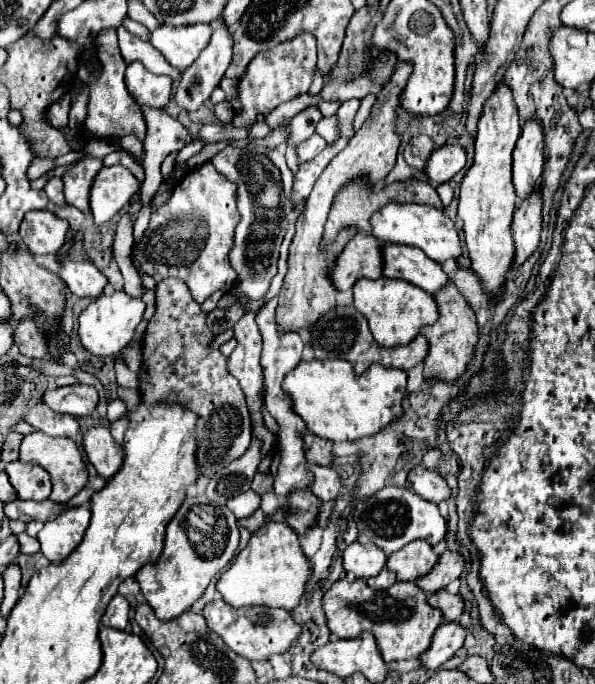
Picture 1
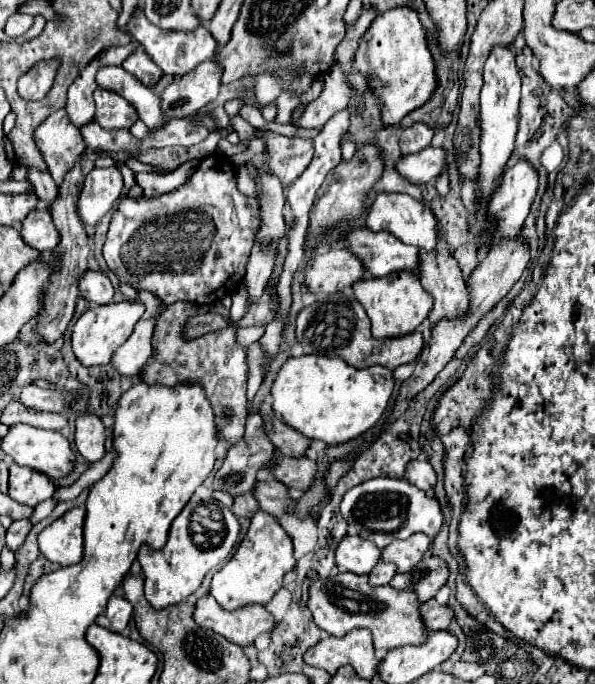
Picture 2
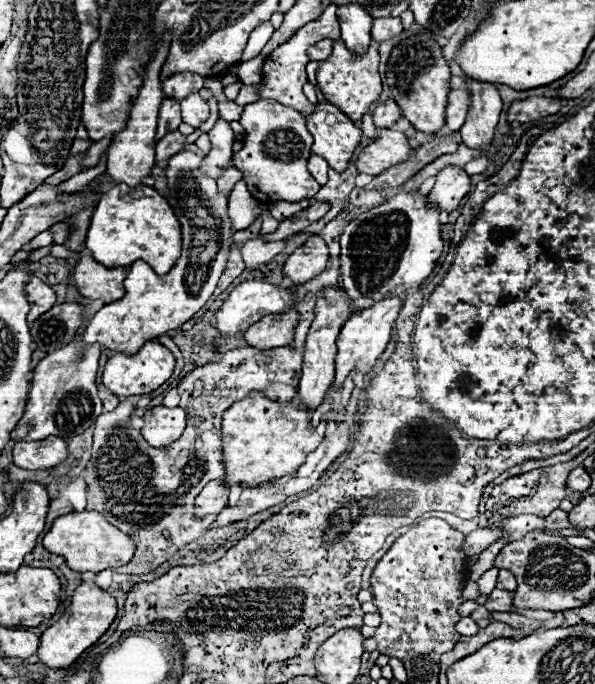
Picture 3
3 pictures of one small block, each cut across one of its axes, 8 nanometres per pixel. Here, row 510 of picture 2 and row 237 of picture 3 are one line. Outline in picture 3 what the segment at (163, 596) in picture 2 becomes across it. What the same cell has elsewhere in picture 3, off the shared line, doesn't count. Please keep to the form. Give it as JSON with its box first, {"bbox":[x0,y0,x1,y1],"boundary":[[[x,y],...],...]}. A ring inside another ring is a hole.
{"bbox":[82,150,232,354],"boundary":[[[182,150],[172,156],[164,168],[168,180],[166,198],[182,228],[180,258],[164,276],[158,276],[144,260],[136,260],[124,280],[126,296],[106,304],[94,314],[82,336],[84,342],[98,342],[102,348],[112,352],[136,354],[146,340],[158,338],[188,322],[212,296],[228,262],[232,246],[232,220],[228,218],[228,198],[220,194],[216,180],[200,170],[202,160],[204,158],[200,154]]]}

